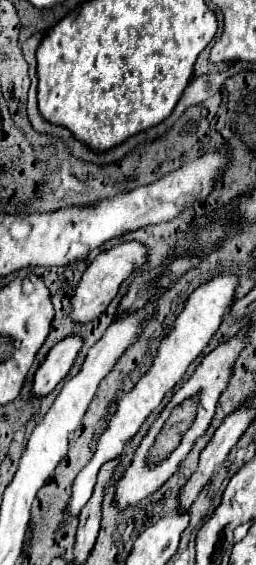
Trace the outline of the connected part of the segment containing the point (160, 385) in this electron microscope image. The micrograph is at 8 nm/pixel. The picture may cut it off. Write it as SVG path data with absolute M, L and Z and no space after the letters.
M219 275L213 281L209 281L207 285L201 285L199 289L195 289L187 303L185 309L181 311L181 315L175 319L175 327L173 331L161 341L159 345L159 353L151 365L151 369L143 375L143 379L119 401L117 413L113 415L113 419L109 421L107 429L103 431L103 435L99 437L97 443L97 451L93 455L93 459L89 461L89 465L77 475L75 483L73 483L73 493L71 493L71 501L69 501L69 515L77 517L79 511L85 507L85 503L89 501L91 493L93 493L93 485L97 479L97 473L101 469L103 463L115 459L117 455L123 453L125 443L139 431L139 427L145 423L145 419L151 415L151 411L161 403L161 399L165 397L165 393L169 389L173 389L173 385L185 375L187 367L191 365L191 361L207 347L209 339L215 335L221 317L229 311L229 307L233 305L233 293L237 287L237 277L235 275Z

